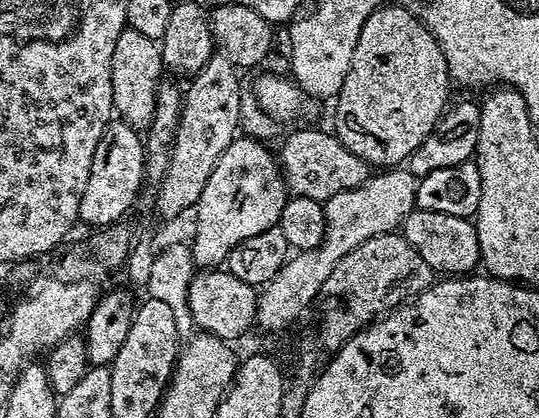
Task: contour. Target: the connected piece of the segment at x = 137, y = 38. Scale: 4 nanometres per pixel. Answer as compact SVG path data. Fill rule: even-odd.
M130 29L123 30L121 37L117 37L117 46L113 48L111 66L114 114L130 127L146 129L153 121L155 90L159 88L161 82L159 74L164 74L164 71L160 44L154 39L145 37L145 33L137 33Z

